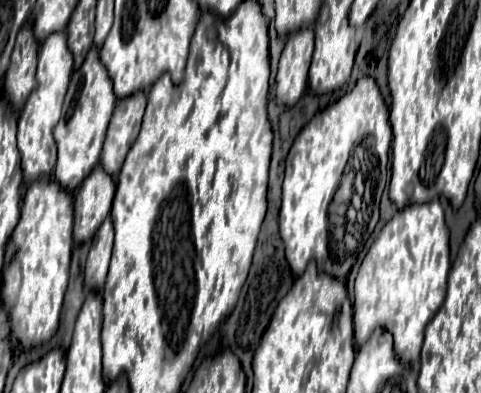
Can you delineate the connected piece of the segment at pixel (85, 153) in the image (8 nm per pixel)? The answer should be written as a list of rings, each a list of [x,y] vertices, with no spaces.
[[[92,48],[82,68],[72,74],[70,88],[62,108],[62,118],[54,128],[54,138],[58,146],[58,164],[56,164],[54,176],[56,176],[56,182],[64,186],[64,190],[74,192],[84,182],[84,178],[94,170],[94,166],[100,162],[100,152],[102,152],[106,128],[110,124],[114,106],[116,106],[116,96],[112,92],[112,80],[98,58],[98,50]]]

